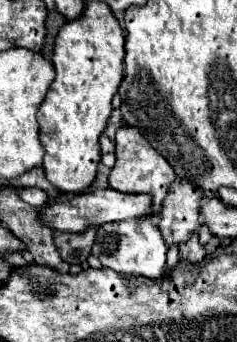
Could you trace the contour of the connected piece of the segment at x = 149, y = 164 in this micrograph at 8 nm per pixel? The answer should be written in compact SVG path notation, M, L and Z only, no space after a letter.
M121 127L117 131L115 145L117 145L117 149L115 149L117 161L115 161L111 175L109 175L109 187L115 191L121 191L121 193L135 193L135 195L147 193L147 195L151 195L153 215L149 215L149 219L153 219L155 215L159 215L161 201L163 201L171 181L175 179L173 167L149 145L149 141L145 141L145 137L141 135L141 131L137 127Z

